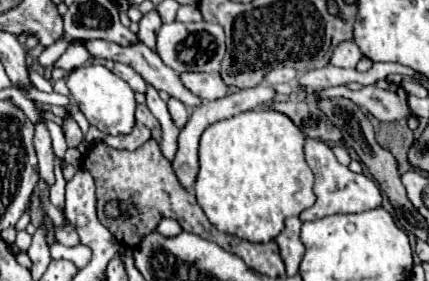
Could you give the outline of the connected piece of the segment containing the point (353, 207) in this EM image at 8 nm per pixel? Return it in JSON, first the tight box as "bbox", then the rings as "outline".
{"bbox":[300,137,382,221],"outline":[[[306,137],[304,155],[306,155],[306,161],[308,161],[314,177],[316,177],[316,183],[314,183],[316,203],[310,209],[300,213],[302,221],[314,221],[314,219],[322,219],[326,215],[336,215],[336,213],[360,213],[360,211],[380,207],[382,195],[380,195],[378,185],[372,179],[368,179],[366,175],[352,173],[347,166],[338,163],[332,149],[324,141]]]}

